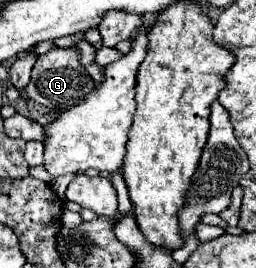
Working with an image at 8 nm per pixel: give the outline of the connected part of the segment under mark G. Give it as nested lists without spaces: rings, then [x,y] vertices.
[[[54,47],[46,55],[38,57],[36,67],[32,69],[32,79],[26,87],[26,95],[32,101],[36,101],[48,109],[64,111],[64,109],[70,109],[72,105],[78,105],[80,101],[84,101],[84,97],[88,93],[92,93],[94,89],[96,89],[96,83],[92,81],[92,77],[84,69],[84,65],[80,63],[80,51],[74,47],[70,47],[70,49]]]

